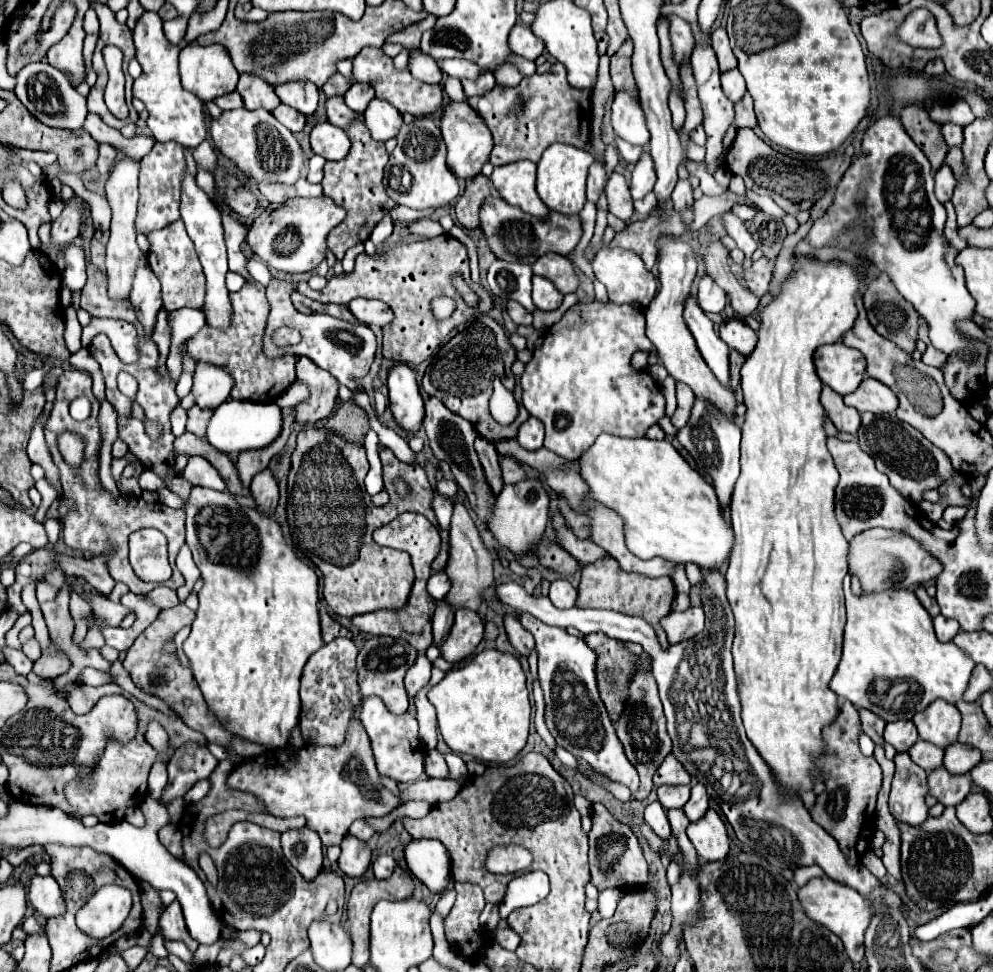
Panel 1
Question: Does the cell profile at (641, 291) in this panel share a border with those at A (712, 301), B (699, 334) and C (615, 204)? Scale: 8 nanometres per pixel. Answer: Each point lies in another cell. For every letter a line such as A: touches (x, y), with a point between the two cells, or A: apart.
A: apart
B: apart
C: apart

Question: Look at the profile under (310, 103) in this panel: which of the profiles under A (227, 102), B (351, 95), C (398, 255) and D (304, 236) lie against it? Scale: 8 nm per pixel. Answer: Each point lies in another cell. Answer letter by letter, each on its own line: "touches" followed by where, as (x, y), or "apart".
A: apart
B: apart
C: apart
D: apart

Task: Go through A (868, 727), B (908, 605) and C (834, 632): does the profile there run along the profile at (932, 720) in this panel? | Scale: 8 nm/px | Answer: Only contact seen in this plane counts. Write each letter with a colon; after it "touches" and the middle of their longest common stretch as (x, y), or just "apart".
A: apart
B: touches (931, 704)
C: apart

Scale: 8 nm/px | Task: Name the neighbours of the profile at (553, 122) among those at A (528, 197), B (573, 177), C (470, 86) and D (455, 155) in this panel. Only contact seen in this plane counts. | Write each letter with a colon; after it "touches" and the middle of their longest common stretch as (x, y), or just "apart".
A: touches (517, 161)
B: touches (558, 142)
C: touches (483, 93)
D: touches (486, 127)

